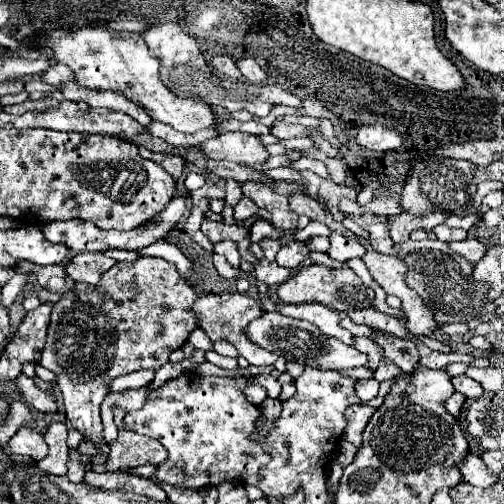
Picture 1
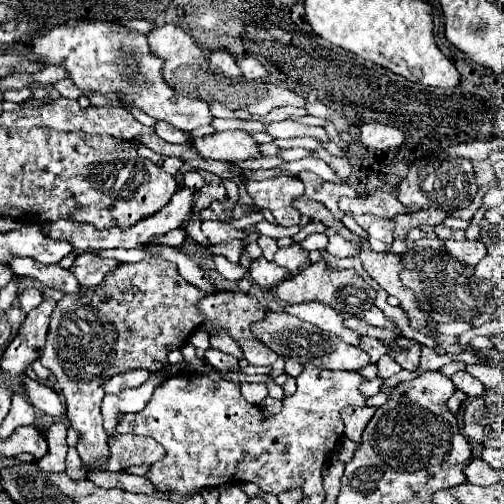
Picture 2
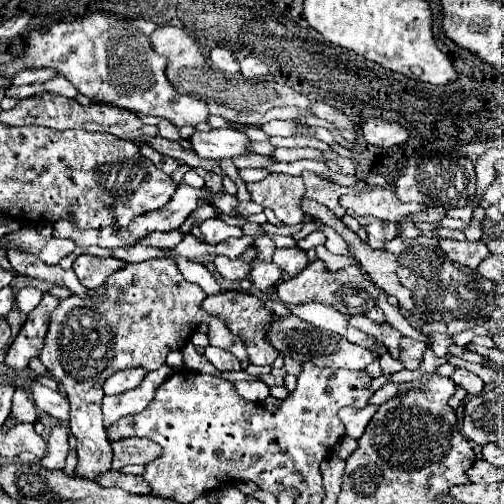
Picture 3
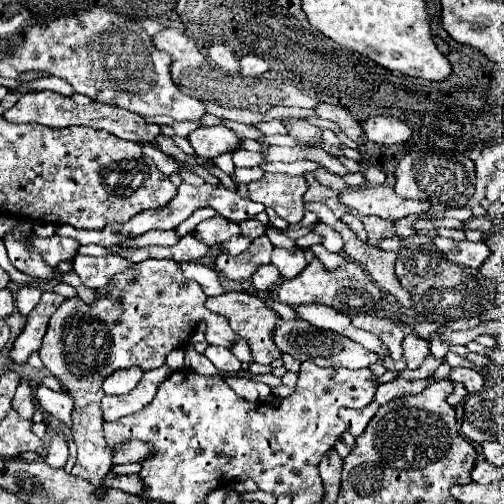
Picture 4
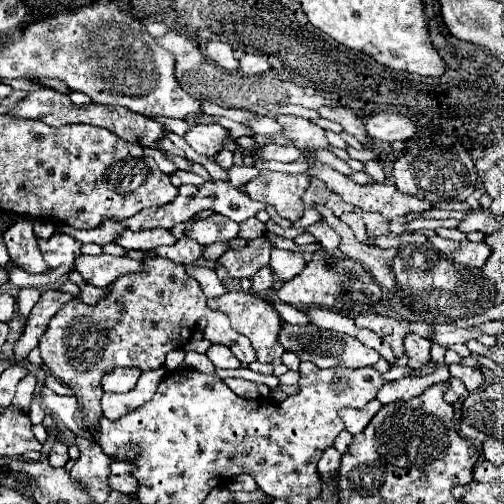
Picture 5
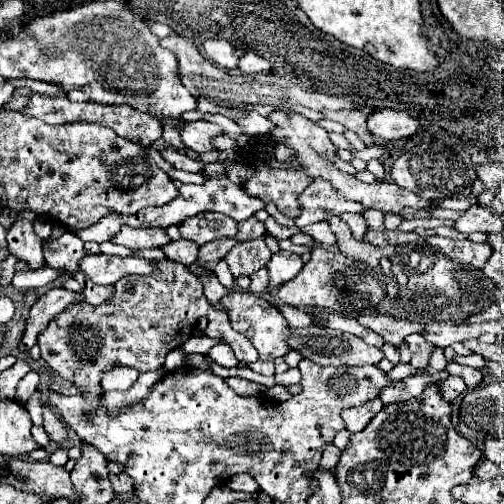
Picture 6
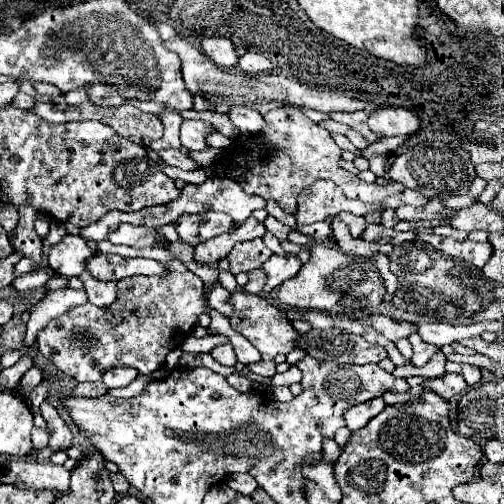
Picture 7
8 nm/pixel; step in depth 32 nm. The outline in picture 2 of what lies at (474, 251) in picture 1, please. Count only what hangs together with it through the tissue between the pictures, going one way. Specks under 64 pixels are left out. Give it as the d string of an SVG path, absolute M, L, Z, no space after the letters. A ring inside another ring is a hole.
M446 240L444 244L444 252L448 252L448 256L452 256L458 264L468 264L468 268L474 268L486 256L486 246L480 240Z

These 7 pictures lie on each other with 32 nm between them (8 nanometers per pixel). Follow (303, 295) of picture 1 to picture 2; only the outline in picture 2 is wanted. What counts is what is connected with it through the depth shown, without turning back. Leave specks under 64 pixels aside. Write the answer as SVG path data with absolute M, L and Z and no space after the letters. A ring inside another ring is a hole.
M324 262L318 264L310 264L308 268L302 268L298 274L294 274L292 278L284 280L278 284L276 294L282 302L286 304L302 304L302 302L322 302L332 306L338 312L346 312L346 314L356 314L362 310L368 310L374 306L374 298L376 298L376 290L372 286L368 286L358 274L356 270L332 270L328 268Z

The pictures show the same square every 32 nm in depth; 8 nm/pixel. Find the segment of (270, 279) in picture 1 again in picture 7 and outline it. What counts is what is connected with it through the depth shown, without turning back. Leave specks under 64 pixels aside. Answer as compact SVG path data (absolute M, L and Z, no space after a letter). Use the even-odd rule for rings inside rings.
M260 268L260 270L256 270L256 272L250 272L248 278L250 278L250 282L248 282L248 286L246 286L244 290L250 292L250 294L260 294L262 288L264 288L264 282L266 282L266 274L264 274L264 270Z

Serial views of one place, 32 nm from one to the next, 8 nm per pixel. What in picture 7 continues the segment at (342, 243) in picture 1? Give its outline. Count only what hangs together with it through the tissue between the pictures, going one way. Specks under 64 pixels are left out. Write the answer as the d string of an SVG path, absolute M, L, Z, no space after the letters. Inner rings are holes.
M324 220L324 222L314 222L314 224L308 224L308 226L298 226L298 232L312 236L314 242L332 244L332 240L330 240L332 230L330 230L330 222L328 222L328 220Z

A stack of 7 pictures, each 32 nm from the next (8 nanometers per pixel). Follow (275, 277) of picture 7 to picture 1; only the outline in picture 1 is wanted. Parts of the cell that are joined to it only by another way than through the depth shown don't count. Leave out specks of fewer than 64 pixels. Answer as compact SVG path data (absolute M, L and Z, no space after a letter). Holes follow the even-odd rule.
M294 240L294 242L290 242L288 246L282 246L282 248L280 248L280 252L276 254L276 262L278 262L280 266L288 266L288 268L296 270L298 266L302 266L302 264L306 262L308 254L310 254L310 250L308 250L306 242Z

